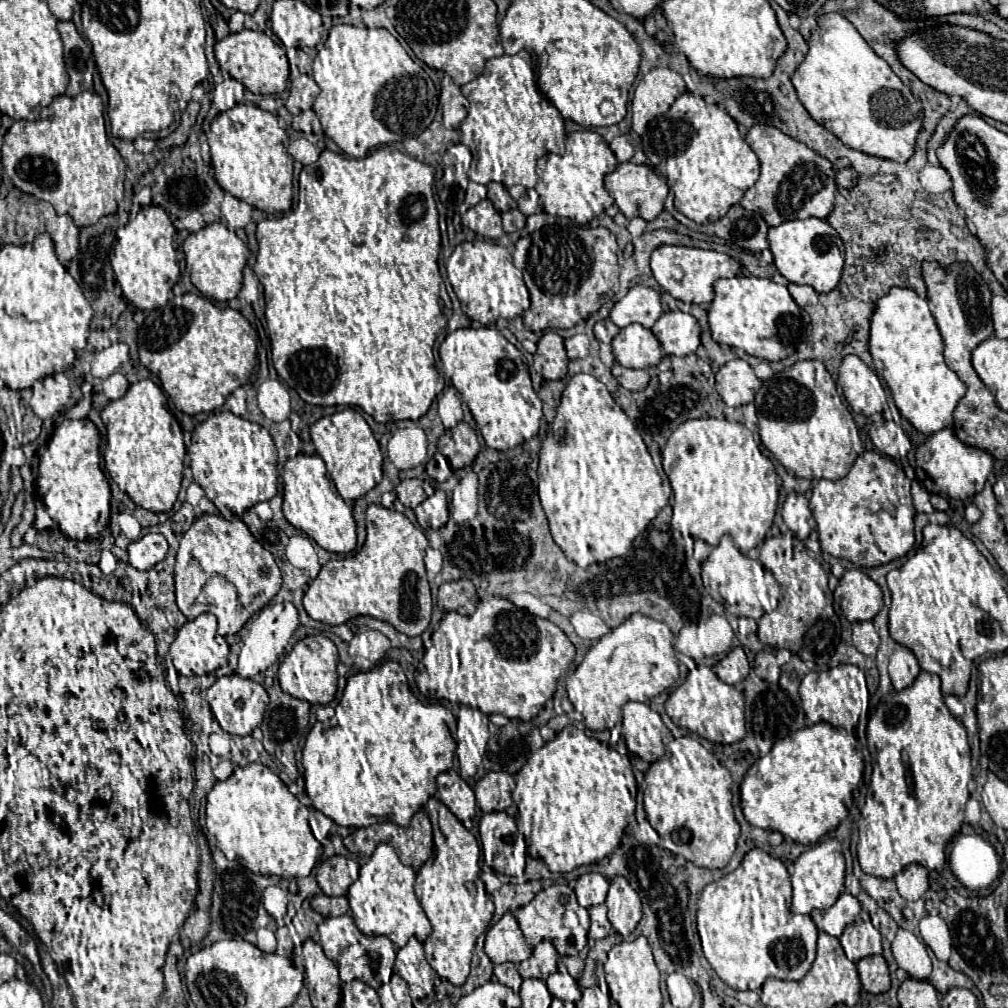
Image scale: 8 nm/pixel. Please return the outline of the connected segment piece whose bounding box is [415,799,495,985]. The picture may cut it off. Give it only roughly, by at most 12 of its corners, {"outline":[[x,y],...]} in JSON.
{"outline":[[439,799],[415,895],[425,957],[463,985],[495,907],[477,838]]}

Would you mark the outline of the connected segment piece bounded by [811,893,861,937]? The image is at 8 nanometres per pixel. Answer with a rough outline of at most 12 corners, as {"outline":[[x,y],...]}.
{"outline":[[843,893],[829,909],[811,911],[821,933],[839,937],[861,913],[857,897]]}

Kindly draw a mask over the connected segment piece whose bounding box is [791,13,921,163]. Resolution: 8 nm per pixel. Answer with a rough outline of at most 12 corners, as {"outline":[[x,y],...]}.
{"outline":[[839,13],[791,75],[847,147],[905,163],[921,103]]}

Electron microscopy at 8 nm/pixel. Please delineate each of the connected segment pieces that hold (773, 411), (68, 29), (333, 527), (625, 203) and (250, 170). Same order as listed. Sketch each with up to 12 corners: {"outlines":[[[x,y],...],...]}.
{"outlines":[[[821,361],[755,395],[761,443],[803,479],[865,451]],[[73,21],[57,27],[71,79],[69,95],[93,89],[91,43]],[[319,455],[281,478],[283,515],[325,551],[349,553],[352,508],[331,491]],[[621,163],[605,177],[621,213],[655,219],[669,193],[647,163]],[[255,105],[209,129],[223,191],[289,213],[293,157],[277,115]]]}

